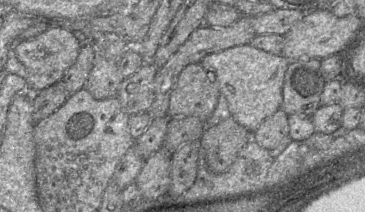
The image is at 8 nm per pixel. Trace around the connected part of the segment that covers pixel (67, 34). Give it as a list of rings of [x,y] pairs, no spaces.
[[[52,24],[45,32],[25,41],[16,47],[18,59],[27,68],[26,82],[30,92],[41,91],[62,80],[65,72],[76,61],[81,42],[73,32]]]

